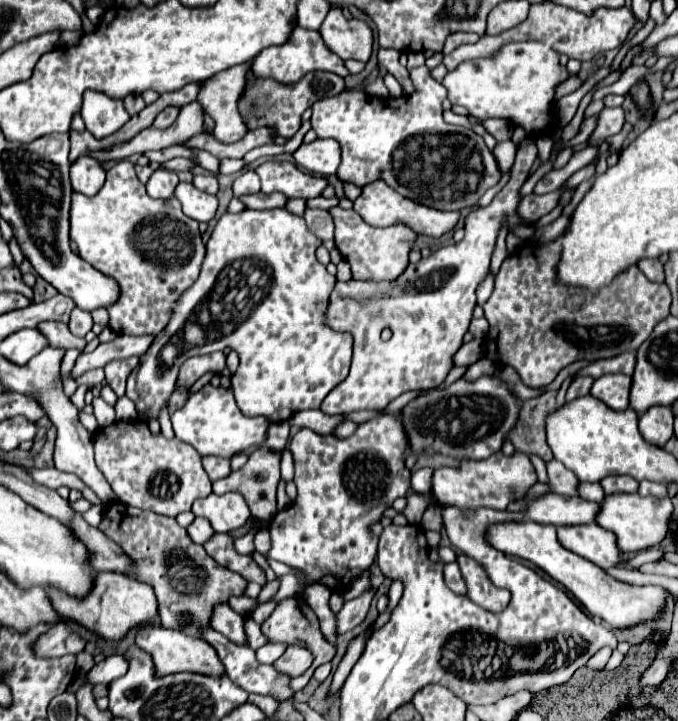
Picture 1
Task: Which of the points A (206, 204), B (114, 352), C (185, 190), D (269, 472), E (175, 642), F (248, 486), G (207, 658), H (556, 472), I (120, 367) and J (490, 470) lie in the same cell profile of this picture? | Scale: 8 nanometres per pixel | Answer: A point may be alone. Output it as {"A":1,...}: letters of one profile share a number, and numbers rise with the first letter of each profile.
{"A":1,"B":2,"C":1,"D":3,"E":4,"F":3,"G":4,"H":5,"I":6,"J":7}

